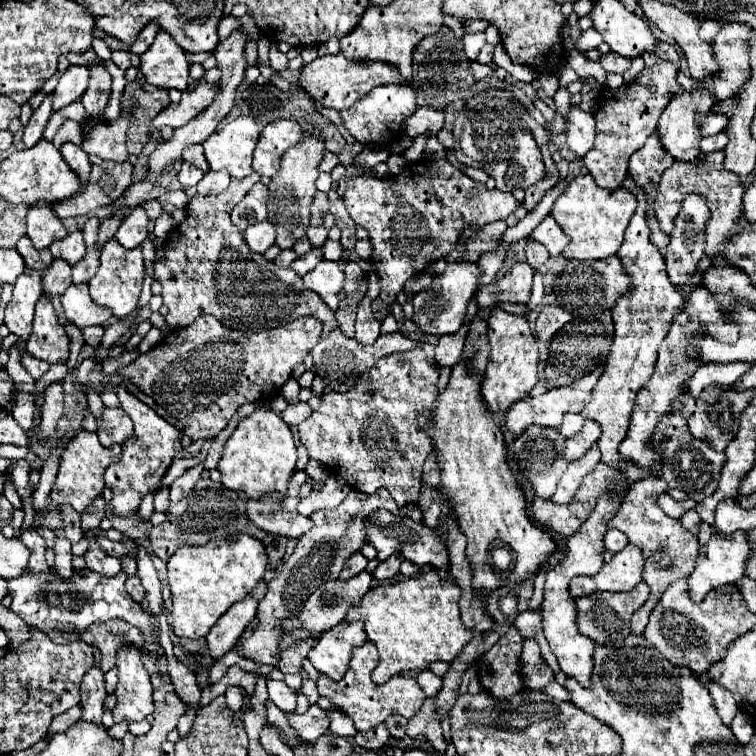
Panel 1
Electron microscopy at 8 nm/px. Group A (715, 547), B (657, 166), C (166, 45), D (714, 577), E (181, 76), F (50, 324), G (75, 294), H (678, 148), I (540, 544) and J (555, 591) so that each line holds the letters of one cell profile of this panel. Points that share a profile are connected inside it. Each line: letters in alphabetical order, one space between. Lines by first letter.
A D
B
C E
F
G
H
I
J

